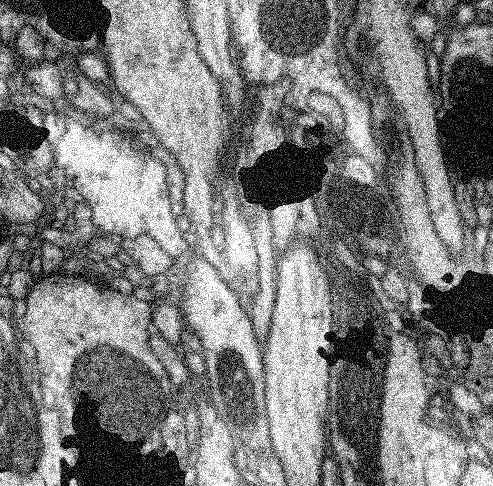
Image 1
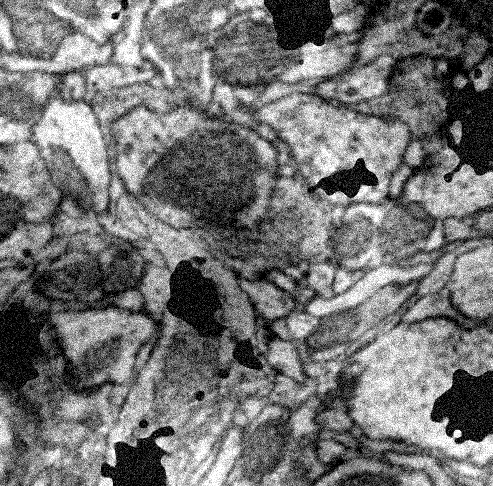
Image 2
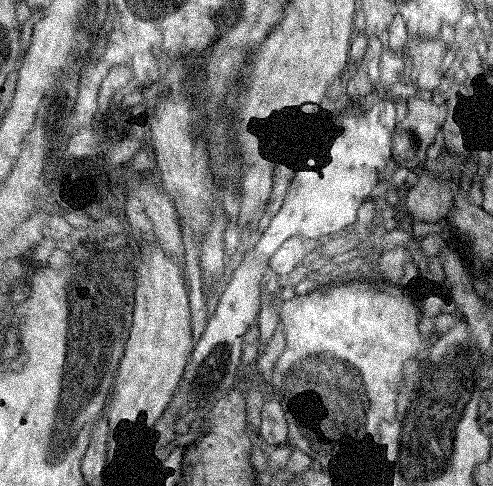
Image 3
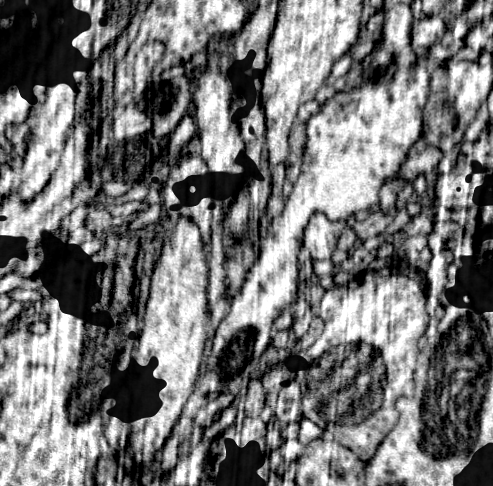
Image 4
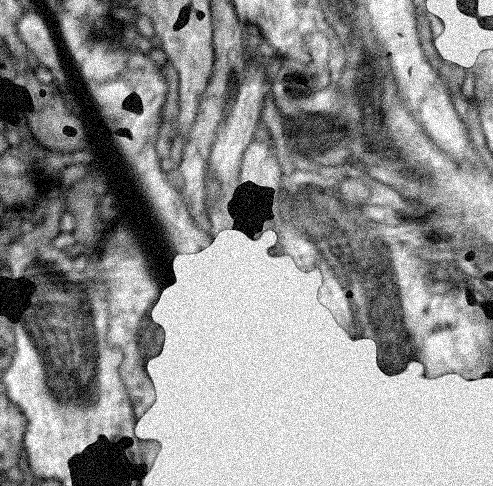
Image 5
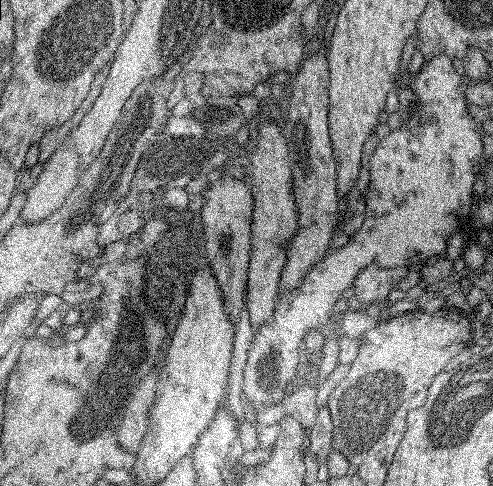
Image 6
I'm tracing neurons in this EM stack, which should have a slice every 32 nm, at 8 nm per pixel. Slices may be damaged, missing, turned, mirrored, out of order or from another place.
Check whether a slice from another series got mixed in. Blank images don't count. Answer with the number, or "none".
2

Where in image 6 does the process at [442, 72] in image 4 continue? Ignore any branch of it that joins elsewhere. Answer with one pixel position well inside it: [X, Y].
[491, 143]

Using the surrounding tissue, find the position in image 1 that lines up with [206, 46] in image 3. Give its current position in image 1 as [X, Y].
[246, 80]

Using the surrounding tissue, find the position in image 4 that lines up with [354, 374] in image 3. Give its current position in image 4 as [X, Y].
[377, 356]

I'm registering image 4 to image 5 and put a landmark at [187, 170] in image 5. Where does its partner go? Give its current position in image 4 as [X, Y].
[265, 195]

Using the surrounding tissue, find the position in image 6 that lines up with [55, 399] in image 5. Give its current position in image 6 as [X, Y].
[460, 447]

